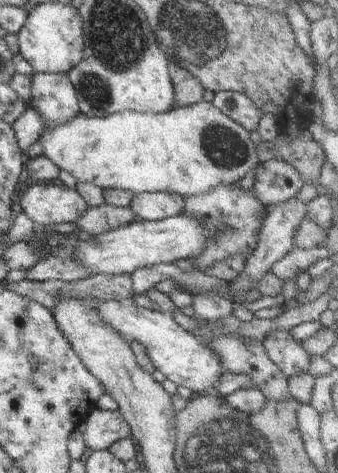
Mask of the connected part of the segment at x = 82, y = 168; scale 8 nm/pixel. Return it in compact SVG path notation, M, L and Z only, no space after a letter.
M205 100L188 106L177 106L168 112L160 114L144 114L141 112L117 112L107 117L87 117L85 114L79 114L69 123L59 124L56 126L45 125L40 139L43 146L43 155L47 156L60 170L69 171L77 180L85 180L98 185L101 189L113 188L120 190L129 190L134 194L141 192L167 192L182 195L185 198L189 196L198 196L199 194L209 193L212 189L218 188L220 185L233 185L239 179L243 179L251 169L261 164L258 153L255 151L255 145L251 141L250 133L238 123L235 123L230 117L227 117L220 109L217 109L212 102Z

